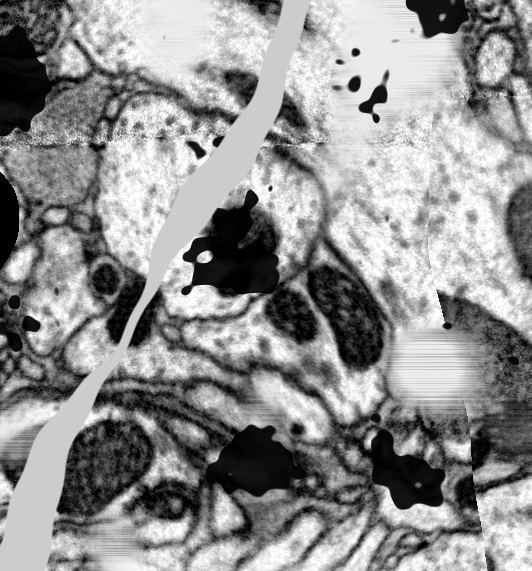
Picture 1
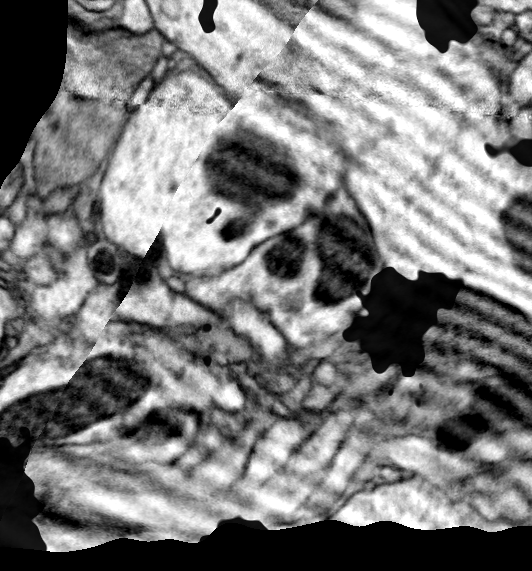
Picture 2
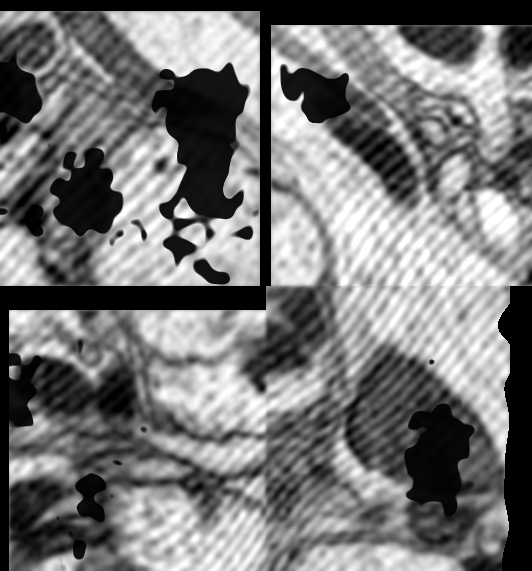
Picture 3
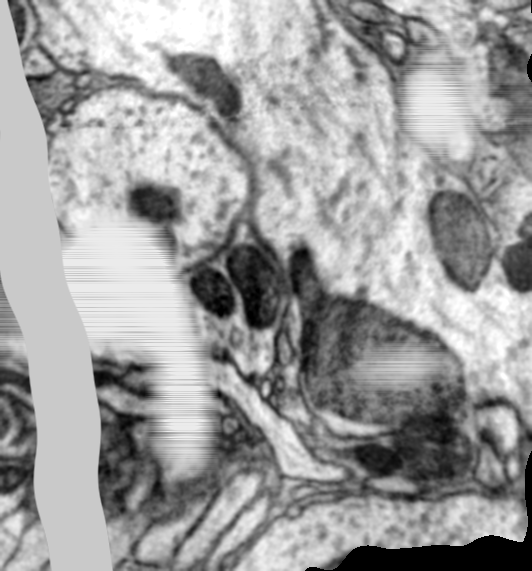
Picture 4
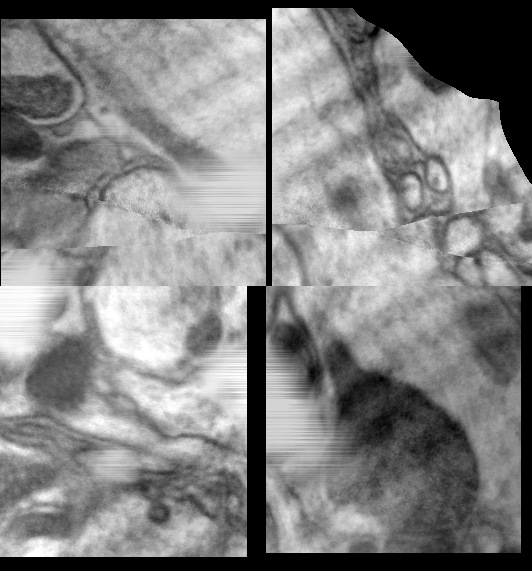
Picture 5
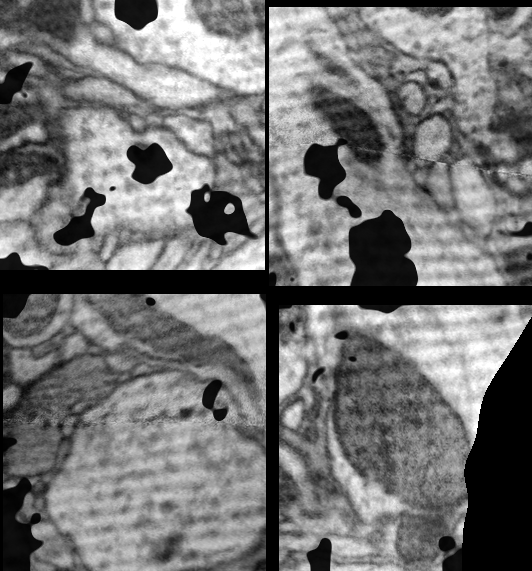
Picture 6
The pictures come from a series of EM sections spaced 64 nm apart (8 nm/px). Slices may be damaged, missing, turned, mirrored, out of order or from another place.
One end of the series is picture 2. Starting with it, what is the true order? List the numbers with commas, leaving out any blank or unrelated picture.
2, 1, 4, 5, 6, 3

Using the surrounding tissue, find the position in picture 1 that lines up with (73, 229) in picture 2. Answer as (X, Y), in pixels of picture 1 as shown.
(74, 242)

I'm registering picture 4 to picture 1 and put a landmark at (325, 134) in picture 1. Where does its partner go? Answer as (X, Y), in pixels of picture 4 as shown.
(250, 105)

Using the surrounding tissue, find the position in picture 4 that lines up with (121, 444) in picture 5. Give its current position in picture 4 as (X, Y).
(133, 370)

